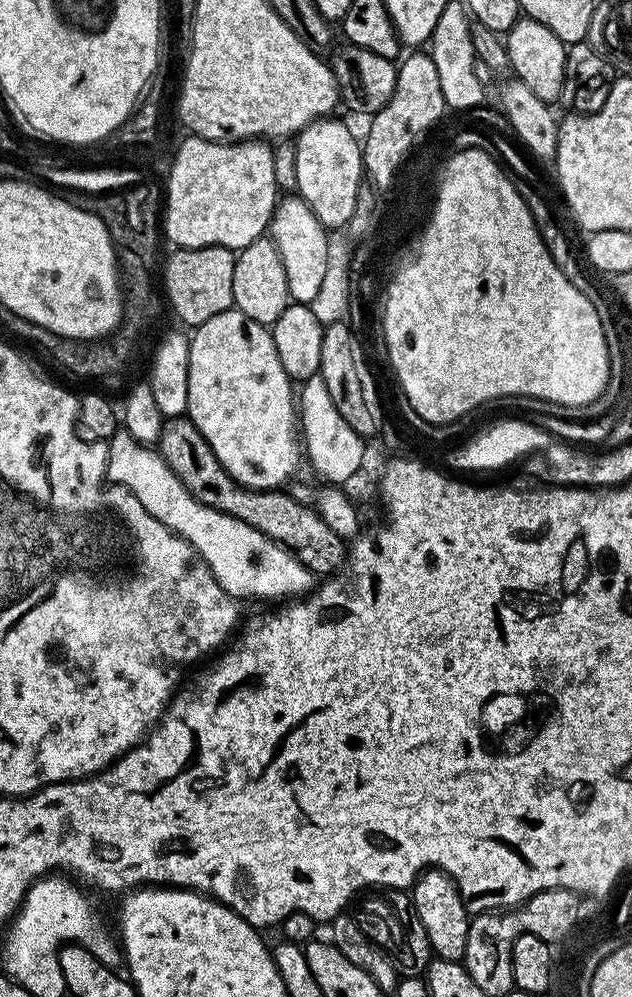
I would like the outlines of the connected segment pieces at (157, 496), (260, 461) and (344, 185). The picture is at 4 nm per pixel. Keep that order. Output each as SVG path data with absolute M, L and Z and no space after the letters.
M123 428L117 429L107 445L107 474L111 480L115 484L129 489L138 498L138 502L158 522L162 522L176 536L187 541L206 562L209 570L214 574L215 582L227 592L228 596L235 600L242 600L242 598L282 598L281 600L288 600L307 595L312 590L316 582L315 575L307 569L293 551L282 547L250 524L198 502L157 451L138 443Z
M227 308L222 314L214 314L214 318L199 325L191 333L188 349L190 350L190 362L188 363L188 410L187 418L192 420L194 426L201 432L202 437L209 443L210 450L217 456L230 478L236 480L244 488L252 489L283 489L289 481L297 475L296 467L302 464L302 444L298 439L298 404L294 399L294 384L289 380L286 370L282 370L282 362L278 358L278 350L274 350L272 333L265 325L246 318L237 308Z
M321 118L295 137L297 152L296 192L310 206L325 229L343 229L354 211L359 186L365 179L361 141L337 118Z

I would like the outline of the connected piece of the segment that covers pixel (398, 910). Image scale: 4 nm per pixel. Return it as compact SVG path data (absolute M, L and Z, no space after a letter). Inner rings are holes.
M376 890L371 894L361 895L355 901L355 908L354 919L361 928L362 934L368 936L369 940L388 957L393 969L401 977L420 976L432 963L434 955L431 944L427 940L422 922L416 917L407 891ZM372 894L373 896L368 896Z

